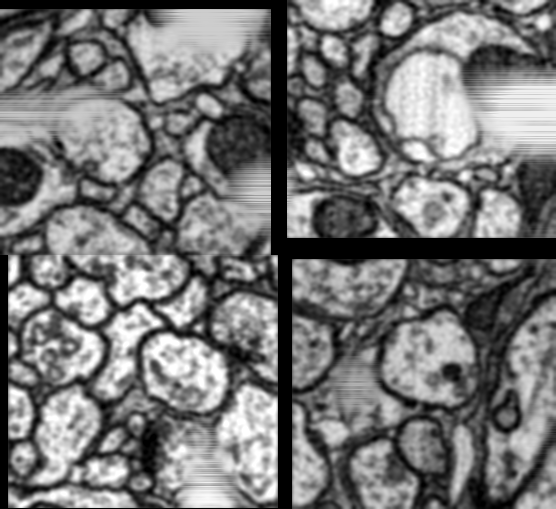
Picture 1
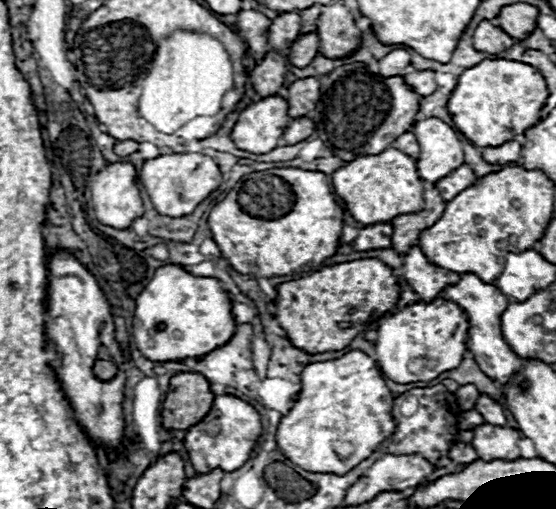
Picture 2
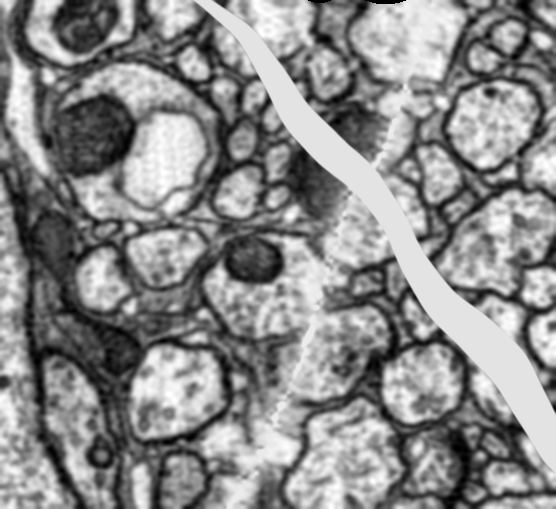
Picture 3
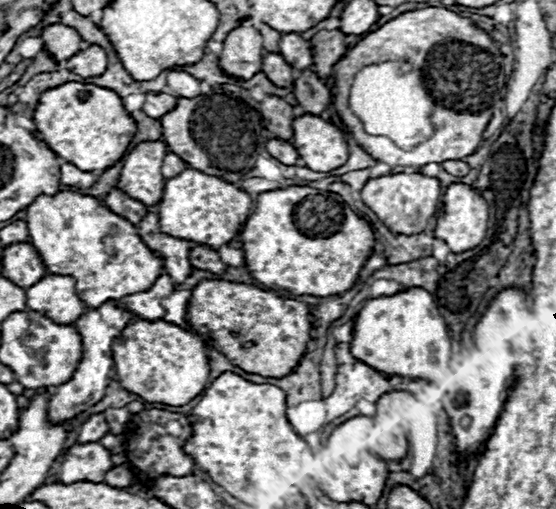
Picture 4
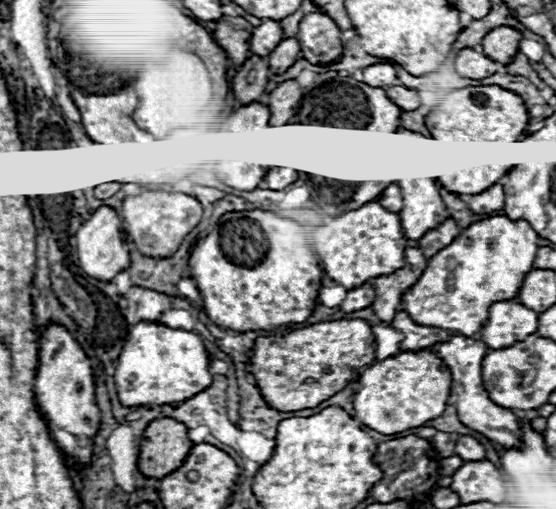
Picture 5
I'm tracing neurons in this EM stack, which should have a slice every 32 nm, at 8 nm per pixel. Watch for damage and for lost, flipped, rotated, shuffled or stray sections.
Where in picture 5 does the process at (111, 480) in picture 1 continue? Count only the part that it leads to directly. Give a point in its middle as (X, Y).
(477, 482)

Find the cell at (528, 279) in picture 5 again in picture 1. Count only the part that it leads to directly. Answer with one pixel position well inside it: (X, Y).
(48, 269)

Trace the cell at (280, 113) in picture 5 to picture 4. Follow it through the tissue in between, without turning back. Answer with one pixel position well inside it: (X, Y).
(276, 116)

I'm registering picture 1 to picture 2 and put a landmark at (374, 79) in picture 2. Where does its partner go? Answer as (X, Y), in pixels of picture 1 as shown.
(227, 122)

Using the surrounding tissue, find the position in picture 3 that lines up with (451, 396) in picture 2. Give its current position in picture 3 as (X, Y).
(457, 435)

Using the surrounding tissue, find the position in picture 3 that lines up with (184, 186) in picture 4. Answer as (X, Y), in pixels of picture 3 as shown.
(400, 191)

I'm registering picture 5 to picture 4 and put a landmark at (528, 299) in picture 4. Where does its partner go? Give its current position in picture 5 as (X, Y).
(37, 328)

